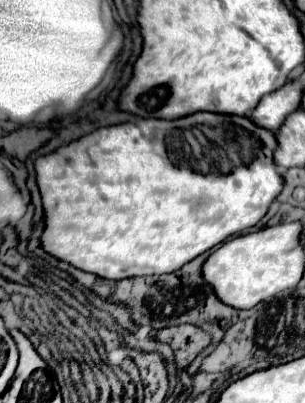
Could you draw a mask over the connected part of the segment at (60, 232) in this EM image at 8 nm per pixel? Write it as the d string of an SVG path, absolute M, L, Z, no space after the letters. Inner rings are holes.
M194 113L182 119L166 121L166 119L138 119L132 123L120 123L104 129L96 129L90 135L84 135L70 145L64 145L50 155L38 157L34 163L36 169L36 183L42 197L44 207L44 233L40 235L42 249L60 259L70 263L76 269L82 269L86 273L94 273L102 279L120 281L126 277L136 275L162 275L172 273L174 269L180 269L186 261L192 261L194 257L202 255L204 251L220 245L226 237L236 235L244 229L254 227L268 211L270 203L278 195L278 189L282 189L282 177L278 177L276 165L272 161L274 153L274 133L268 129L258 129L248 117L236 117L236 115L216 115L216 113Z

